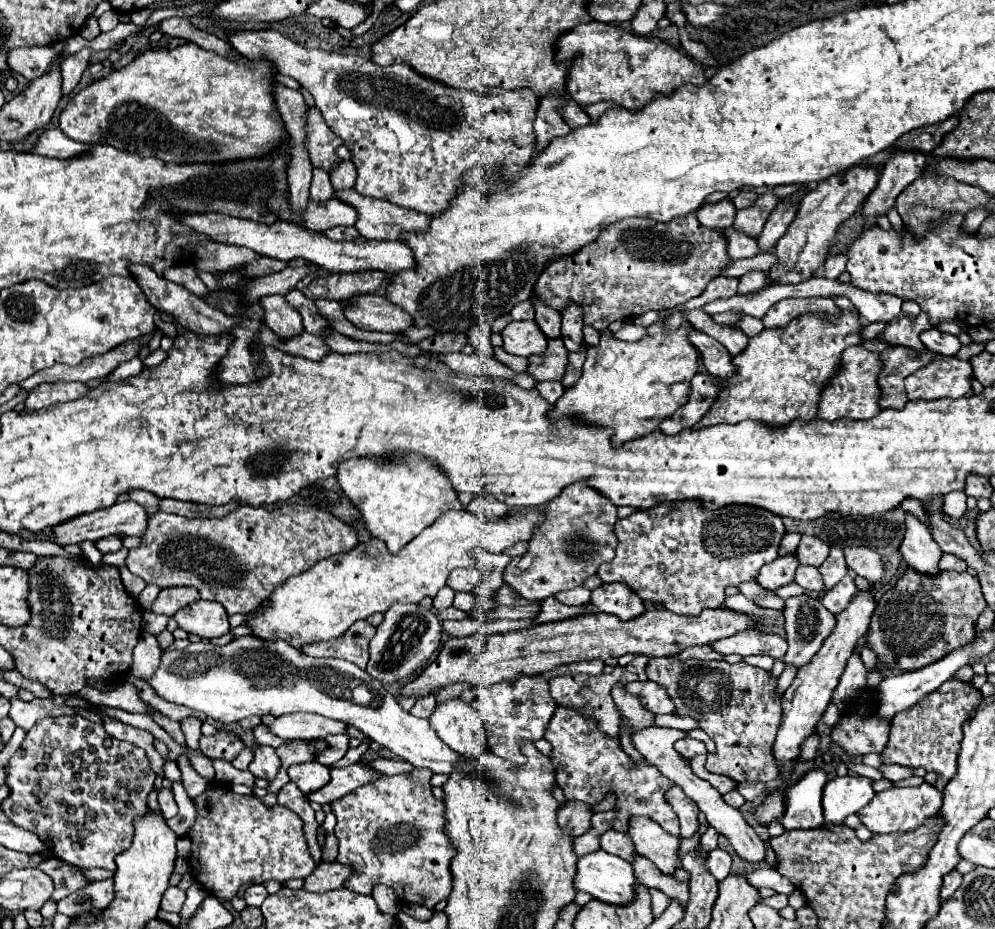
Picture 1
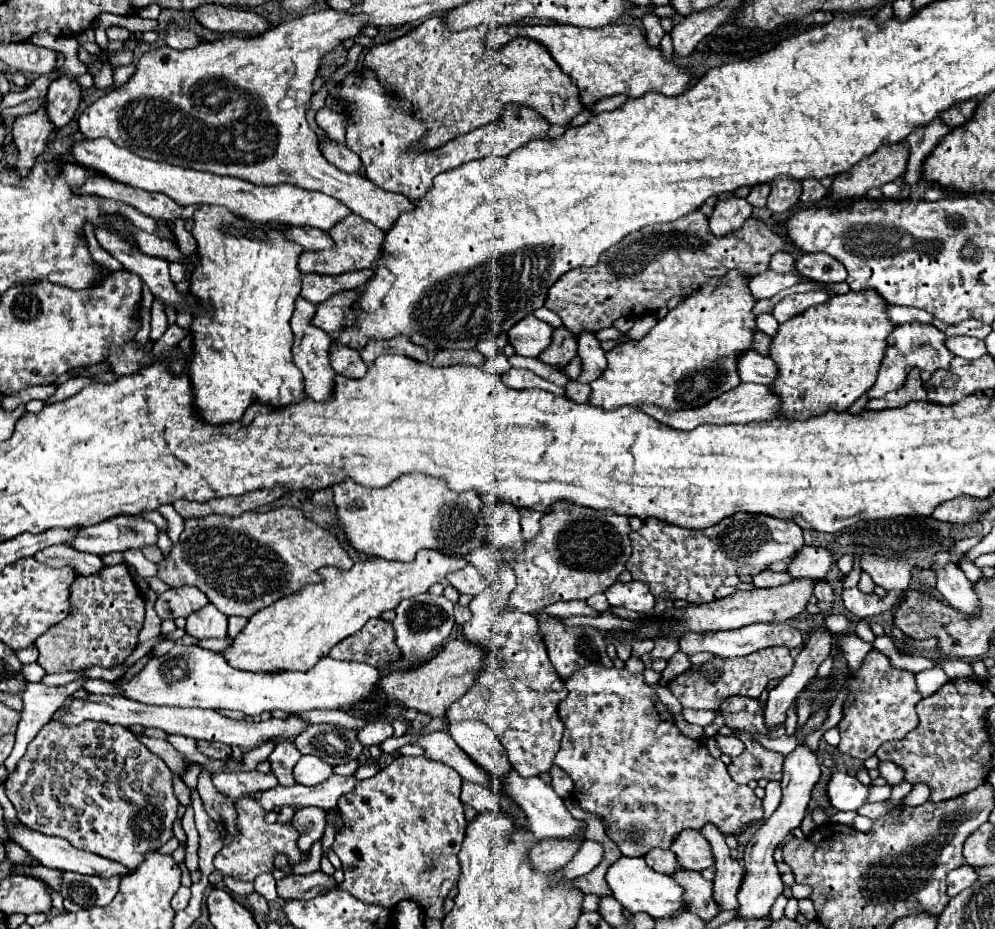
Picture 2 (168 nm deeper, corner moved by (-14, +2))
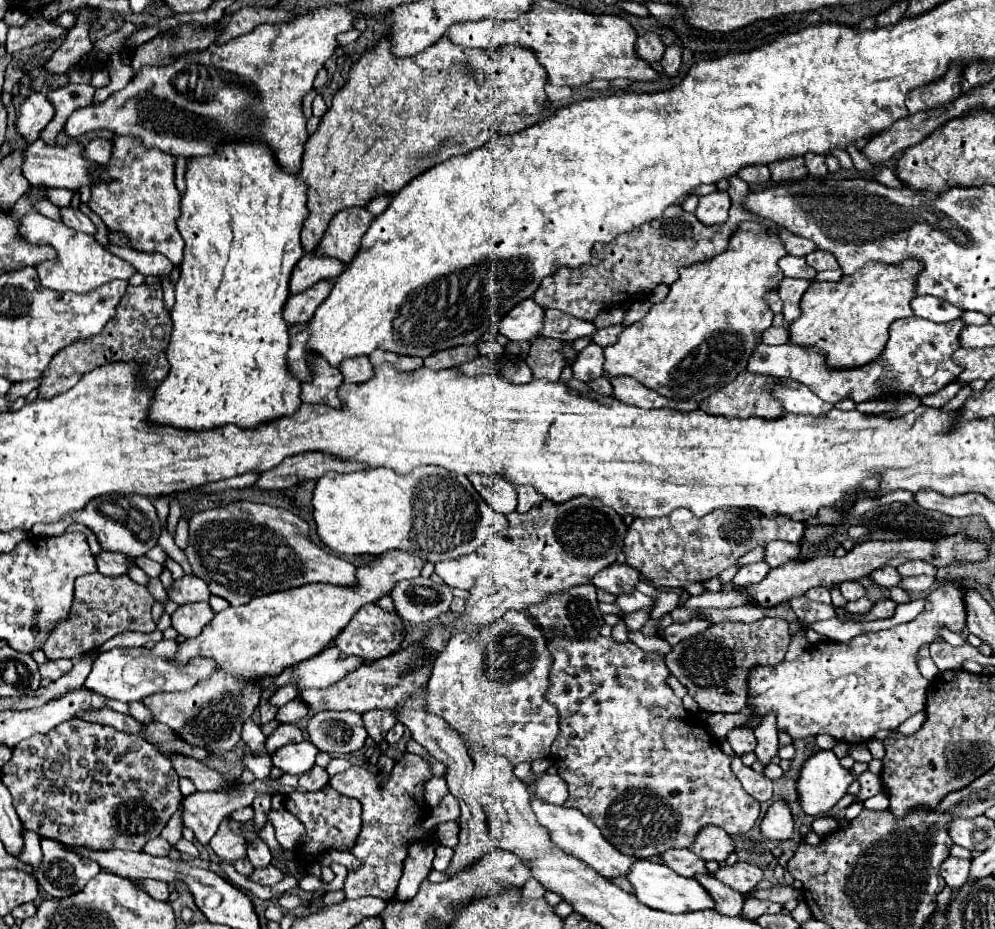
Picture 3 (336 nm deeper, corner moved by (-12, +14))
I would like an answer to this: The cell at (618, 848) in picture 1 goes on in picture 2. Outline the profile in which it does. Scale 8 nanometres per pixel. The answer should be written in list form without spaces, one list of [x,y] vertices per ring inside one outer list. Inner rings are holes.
[[[650,850],[648,852],[648,866],[654,868],[660,874],[676,874],[682,870],[682,866],[676,860],[676,854],[672,850]]]

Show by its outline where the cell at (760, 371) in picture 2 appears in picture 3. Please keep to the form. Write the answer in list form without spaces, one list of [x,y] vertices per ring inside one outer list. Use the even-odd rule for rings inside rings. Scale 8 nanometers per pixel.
[[[916,316],[896,320],[890,326],[890,340],[884,352],[872,364],[856,370],[828,370],[824,366],[824,354],[816,348],[800,348],[792,344],[758,344],[752,358],[748,360],[748,372],[768,374],[774,378],[794,378],[830,404],[836,404],[842,398],[862,402],[870,398],[888,398],[900,394],[916,394],[922,398],[926,394],[938,392],[960,374],[962,368],[952,362],[952,352],[960,348],[958,334],[962,328],[964,324],[960,320],[948,324],[936,324]]]

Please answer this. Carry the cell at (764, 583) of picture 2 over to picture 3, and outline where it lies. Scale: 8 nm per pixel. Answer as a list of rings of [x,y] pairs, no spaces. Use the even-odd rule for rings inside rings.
[[[764,560],[762,562],[756,562],[756,564],[746,564],[734,576],[734,584],[736,586],[746,586],[746,584],[760,582],[760,578],[764,578],[768,572],[770,572],[770,566]]]

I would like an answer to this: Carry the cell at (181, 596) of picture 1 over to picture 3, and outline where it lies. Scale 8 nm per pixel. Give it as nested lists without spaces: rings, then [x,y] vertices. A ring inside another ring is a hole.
[[[184,574],[182,578],[174,580],[174,584],[168,588],[168,598],[182,606],[190,602],[208,600],[210,590],[202,578],[196,578],[194,574]]]

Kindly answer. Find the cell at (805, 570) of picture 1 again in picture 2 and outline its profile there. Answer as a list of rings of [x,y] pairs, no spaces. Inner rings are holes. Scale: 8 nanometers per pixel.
[[[818,582],[814,586],[814,596],[818,598],[818,602],[834,602],[834,592],[828,582]]]

